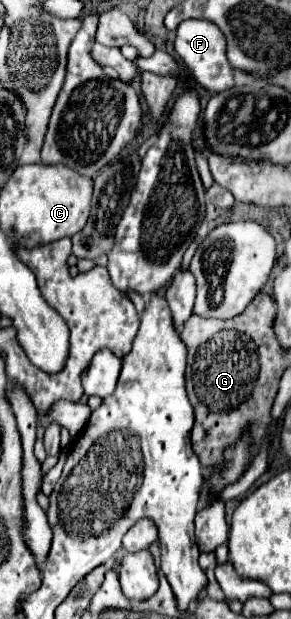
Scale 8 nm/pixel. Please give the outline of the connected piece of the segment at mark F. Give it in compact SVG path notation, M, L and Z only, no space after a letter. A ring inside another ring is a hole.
M186 19L186 21L182 21L176 29L174 51L180 55L180 59L186 63L186 67L192 71L194 79L202 87L206 87L210 91L224 91L224 89L234 85L232 67L226 59L226 39L214 23L210 23L206 19Z

